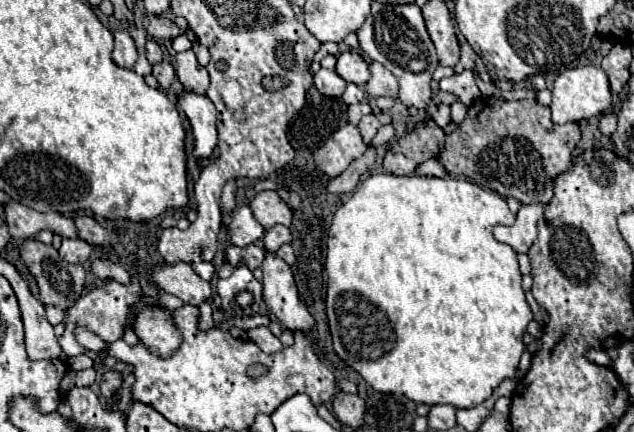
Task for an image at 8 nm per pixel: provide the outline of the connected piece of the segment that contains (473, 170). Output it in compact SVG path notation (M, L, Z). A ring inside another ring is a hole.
M481 96L469 106L469 112L459 130L447 136L445 148L439 152L439 162L451 176L465 176L483 188L491 188L503 194L503 198L515 198L521 204L549 204L549 200L553 198L553 184L557 176L569 172L573 166L573 152L579 140L581 132L575 122L567 122L565 126L553 124L549 108L537 104L535 100L507 102L501 98Z

